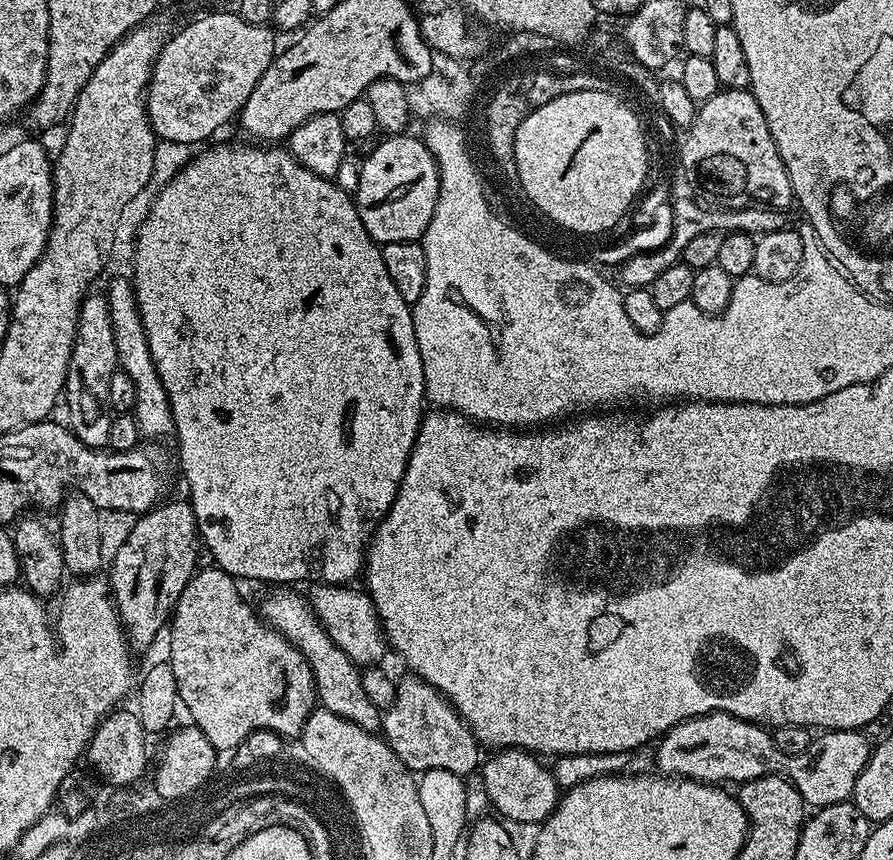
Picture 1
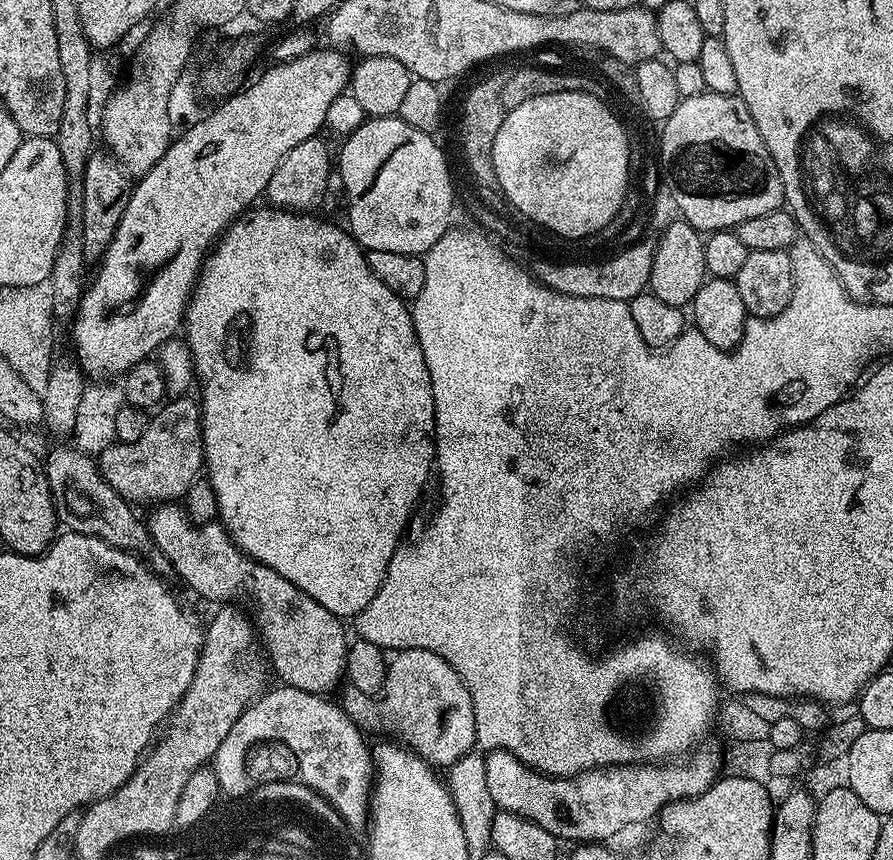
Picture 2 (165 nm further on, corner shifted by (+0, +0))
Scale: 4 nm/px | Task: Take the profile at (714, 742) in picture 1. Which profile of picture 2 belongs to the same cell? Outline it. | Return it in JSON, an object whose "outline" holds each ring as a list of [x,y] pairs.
{"outline":[[[697,749],[688,761],[663,765],[660,772],[653,764],[625,764],[610,768],[592,769],[578,776],[548,776],[535,768],[526,766],[509,751],[492,751],[485,755],[487,787],[497,809],[520,815],[538,826],[542,826],[557,840],[576,840],[572,842],[604,842],[611,840],[618,832],[638,826],[659,815],[661,809],[674,801],[697,797],[719,779],[720,756],[714,750]]]}

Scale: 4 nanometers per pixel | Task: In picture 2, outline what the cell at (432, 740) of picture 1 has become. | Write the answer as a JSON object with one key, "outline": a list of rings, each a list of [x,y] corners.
{"outline":[[[412,647],[396,652],[389,659],[384,691],[378,697],[367,696],[349,683],[341,690],[338,703],[361,730],[383,729],[396,735],[393,737],[435,768],[449,768],[477,745],[469,688],[457,671],[434,651]]]}

